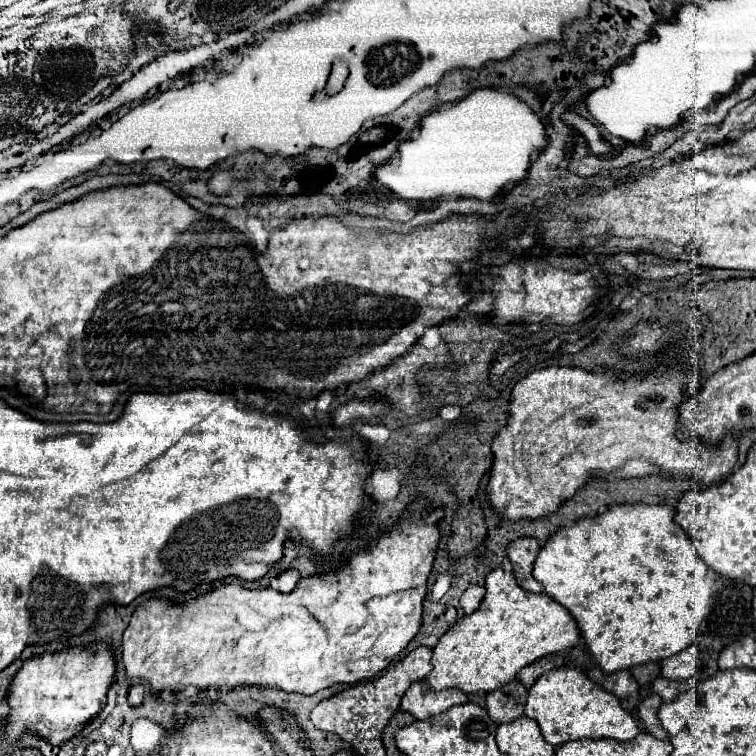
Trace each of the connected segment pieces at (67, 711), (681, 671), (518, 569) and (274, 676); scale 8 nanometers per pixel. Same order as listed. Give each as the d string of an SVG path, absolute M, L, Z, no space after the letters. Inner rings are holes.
M96 643L96 647L68 647L28 659L10 685L8 739L14 741L24 731L32 731L52 745L72 739L104 709L114 673L116 663L112 649L104 647L104 643Z
M690 645L688 649L668 657L662 661L662 675L666 679L674 679L674 681L684 681L684 679L690 679L696 677L700 680L701 669L698 669L698 658L700 650L696 645Z
M520 537L508 545L508 559L512 563L512 571L518 579L518 585L532 593L542 593L544 585L532 577L532 565L538 555L540 543L534 537Z
M416 497L414 503L410 503L402 515L402 519L396 519L396 523L382 531L378 535L378 539L374 539L366 549L356 551L346 563L340 563L336 571L324 571L320 575L312 575L306 579L300 579L296 589L292 593L280 593L276 589L272 589L270 585L260 587L260 589L246 589L242 585L234 585L234 583L224 583L204 595L198 595L186 603L170 603L166 599L148 599L144 603L140 603L130 619L128 629L124 631L122 637L122 657L124 657L124 667L126 667L126 675L128 677L138 677L146 683L150 683L154 693L162 693L164 689L172 689L172 691L182 691L188 685L194 685L198 689L202 687L238 687L238 685L260 685L260 687L276 687L282 689L286 693L300 693L300 695L312 695L318 693L320 689L326 689L334 683L358 683L370 677L376 677L380 671L384 671L406 647L408 643L416 637L420 625L422 625L422 603L424 597L428 593L428 575L432 571L432 563L436 557L436 549L438 549L438 539L440 539L440 529L434 523L426 523L428 513L432 511L430 503L424 497Z

